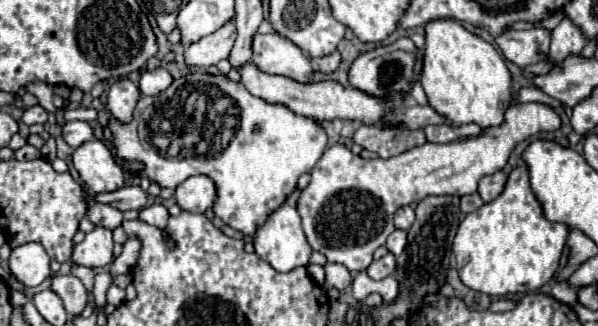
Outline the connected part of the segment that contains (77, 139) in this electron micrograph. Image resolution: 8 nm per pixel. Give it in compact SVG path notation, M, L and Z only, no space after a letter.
M67 121L63 125L63 139L69 147L79 147L81 143L85 141L91 141L93 139L93 131L89 127L89 123L85 121Z

